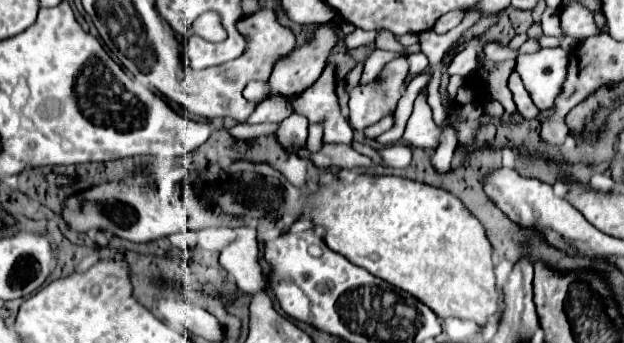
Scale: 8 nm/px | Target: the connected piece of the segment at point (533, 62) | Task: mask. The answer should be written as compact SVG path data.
M542 49L532 55L516 57L516 71L520 73L524 87L528 89L532 101L540 109L548 109L554 105L556 95L562 89L568 71L568 51Z

